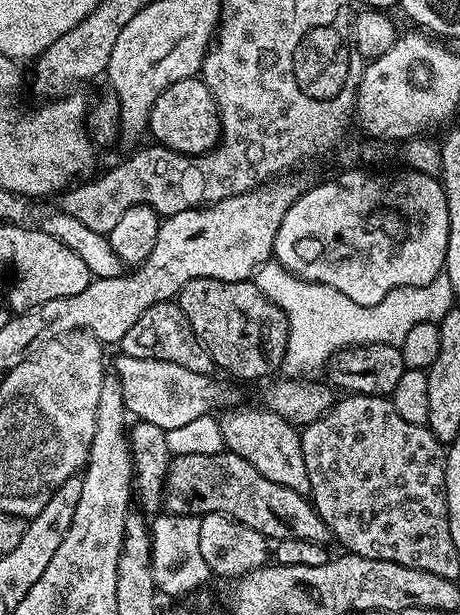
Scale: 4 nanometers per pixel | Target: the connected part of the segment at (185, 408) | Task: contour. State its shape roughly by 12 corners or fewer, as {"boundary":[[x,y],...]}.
{"boundary":[[124,355],[115,376],[137,421],[168,431],[238,400],[216,376]]}

